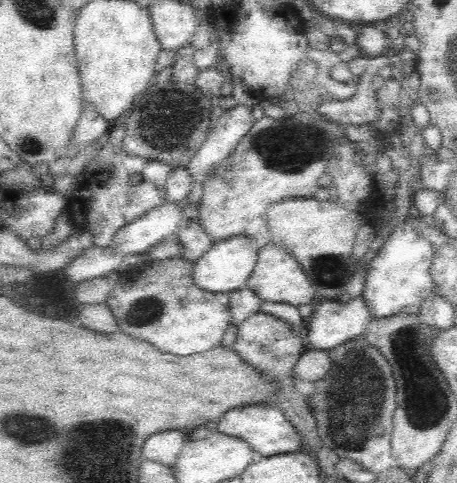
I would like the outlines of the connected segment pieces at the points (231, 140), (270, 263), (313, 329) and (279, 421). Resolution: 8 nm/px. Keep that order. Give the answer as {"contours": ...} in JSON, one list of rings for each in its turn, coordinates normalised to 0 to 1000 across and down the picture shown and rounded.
{"contours":[[[[519,215],[503,228],[490,228],[486,240],[477,244],[477,253],[468,253],[468,261],[460,265],[451,290],[438,302],[438,311],[414,331],[409,354],[420,366],[420,381],[411,402],[411,416],[420,422],[433,422],[444,402],[446,371],[462,358],[462,352],[488,333],[516,306],[521,292],[547,269],[558,255],[551,226],[532,215]]],[[[575,497],[558,553],[536,590],[571,623],[661,634],[661,629],[678,629],[683,617],[689,617],[689,600],[681,580],[674,580],[674,571],[648,542],[648,536],[632,522],[626,522],[624,513],[613,513],[613,509],[595,505],[593,499]]],[[[790,613],[775,617],[702,623],[683,646],[683,663],[663,687],[674,718],[722,725],[744,712],[794,696],[801,669],[814,658],[810,640]]],[[[551,836],[551,841],[516,845],[508,853],[495,853],[475,878],[477,894],[538,913],[554,936],[565,936],[575,946],[630,942],[665,932],[654,894],[630,874],[630,865],[621,863],[613,845],[600,839]]]]}

